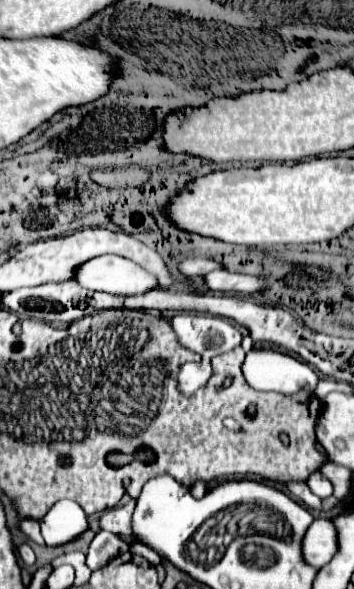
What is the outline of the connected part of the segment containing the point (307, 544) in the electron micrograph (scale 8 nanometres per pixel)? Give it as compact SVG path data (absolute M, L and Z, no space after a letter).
M315 519L301 541L303 561L311 567L323 567L329 563L337 547L337 533L329 519Z

